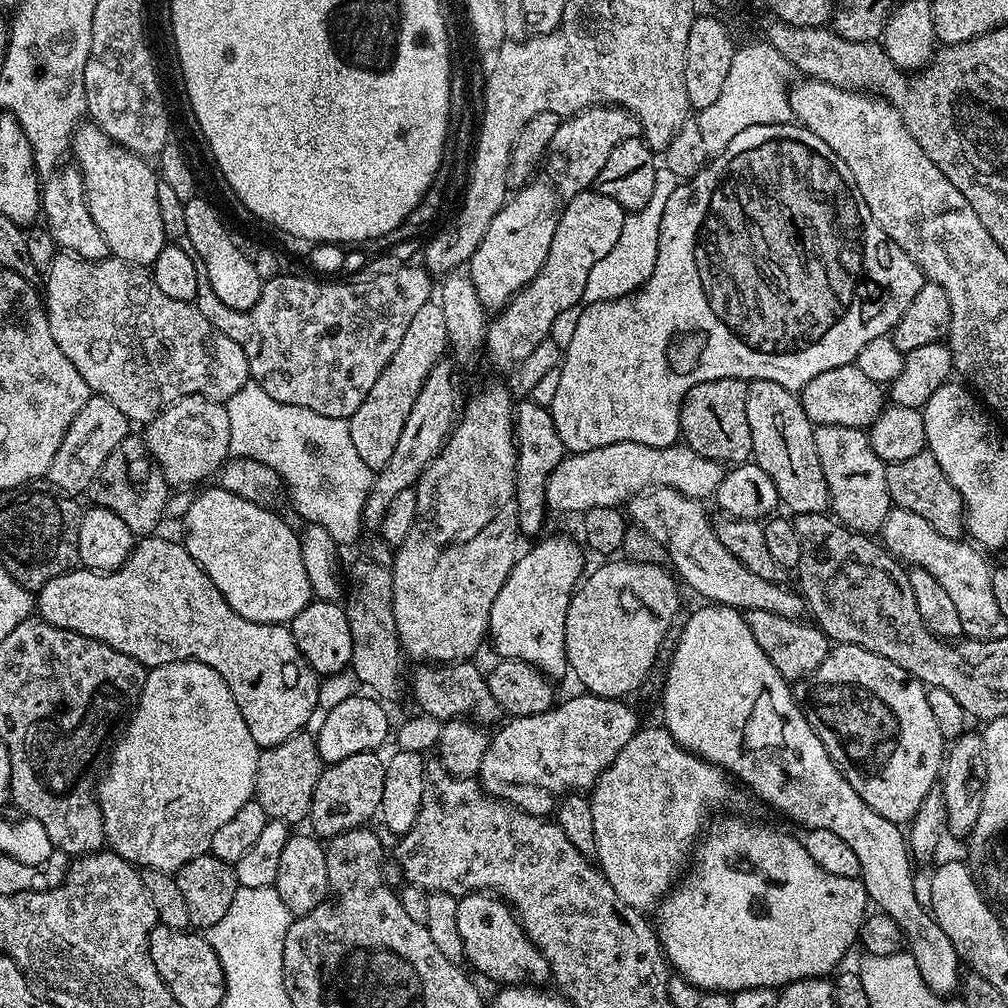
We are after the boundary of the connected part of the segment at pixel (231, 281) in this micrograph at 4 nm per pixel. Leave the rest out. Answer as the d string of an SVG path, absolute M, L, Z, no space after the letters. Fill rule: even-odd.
M197 194L193 200L184 201L186 234L194 250L197 251L197 260L206 265L206 278L210 278L210 286L218 298L230 310L250 310L258 302L262 281L258 270L250 262L247 251L236 245L234 237L228 233L226 225L220 221L216 208L203 200L203 195Z

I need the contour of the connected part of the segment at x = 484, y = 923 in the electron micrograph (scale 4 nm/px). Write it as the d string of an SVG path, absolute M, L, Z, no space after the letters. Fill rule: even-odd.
M469 892L458 899L458 934L462 934L465 961L484 976L501 980L504 986L544 986L549 983L548 959L524 933L520 921L501 897L483 892Z

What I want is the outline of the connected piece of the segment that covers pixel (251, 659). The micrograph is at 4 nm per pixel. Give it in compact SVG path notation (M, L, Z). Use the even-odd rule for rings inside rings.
M153 534L135 541L132 552L128 556L127 562L121 568L115 568L112 572L89 572L87 568L80 566L70 572L63 572L58 578L46 582L46 586L38 589L38 616L39 619L53 624L59 628L65 628L71 632L82 634L86 638L94 638L130 658L134 658L145 669L157 668L163 664L169 664L172 660L197 660L206 666L210 666L230 686L230 694L234 694L234 702L238 702L238 710L242 710L242 718L246 718L246 726L254 738L254 742L260 745L261 749L273 748L275 744L286 742L286 738L295 736L296 733L305 731L309 727L308 719L312 716L312 711L317 711L319 702L320 680L318 674L306 662L306 658L298 650L298 646L292 637L291 627L283 623L259 624L256 621L248 621L246 618L230 608L226 599L214 586L211 578L200 568L198 562L190 556L184 548L183 543L172 540L163 540L160 534Z

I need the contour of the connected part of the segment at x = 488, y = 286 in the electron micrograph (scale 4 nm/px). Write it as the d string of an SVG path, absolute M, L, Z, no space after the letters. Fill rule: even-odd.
M525 183L509 195L507 201L494 214L490 230L482 238L478 250L466 265L468 277L474 282L474 290L480 305L486 310L505 308L512 298L519 294L528 283L542 270L550 242L554 242L556 221L558 219L558 193L551 183Z

